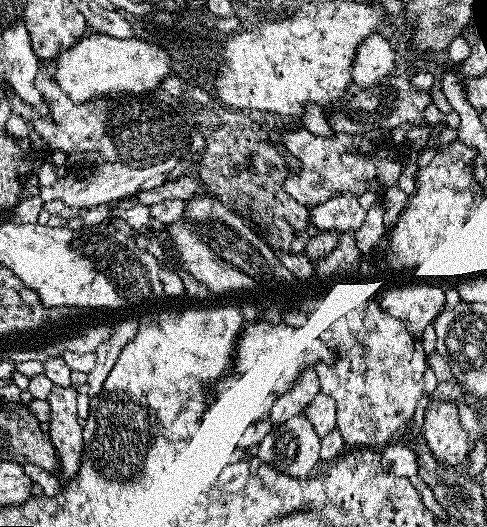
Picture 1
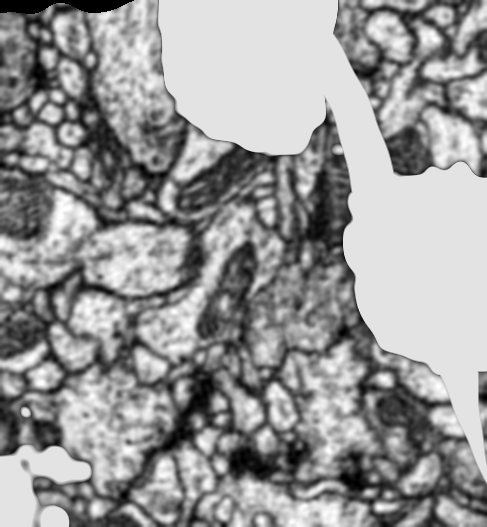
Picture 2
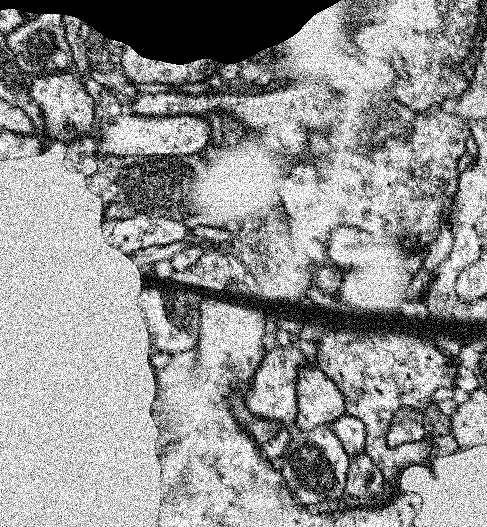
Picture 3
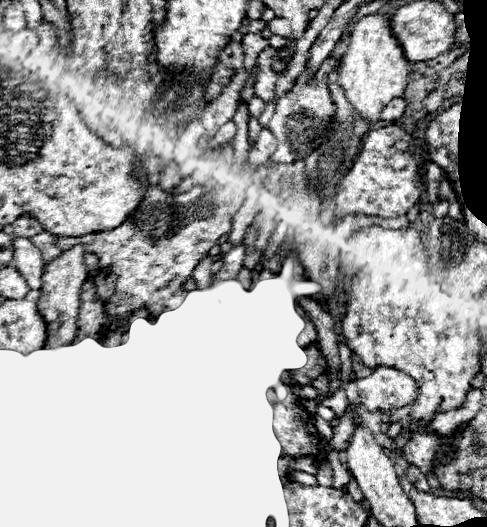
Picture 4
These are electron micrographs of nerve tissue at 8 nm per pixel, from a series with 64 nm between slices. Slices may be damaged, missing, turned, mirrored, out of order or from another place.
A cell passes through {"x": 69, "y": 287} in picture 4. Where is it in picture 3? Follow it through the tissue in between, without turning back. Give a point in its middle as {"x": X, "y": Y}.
{"x": 274, "y": 391}

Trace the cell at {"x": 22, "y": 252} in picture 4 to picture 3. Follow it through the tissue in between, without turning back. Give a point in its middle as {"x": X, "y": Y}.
{"x": 319, "y": 400}

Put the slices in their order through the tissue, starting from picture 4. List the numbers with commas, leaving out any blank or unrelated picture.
4, 1, 2, 3

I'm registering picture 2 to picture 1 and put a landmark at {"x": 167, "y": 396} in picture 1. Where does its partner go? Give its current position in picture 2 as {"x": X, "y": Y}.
{"x": 62, "y": 255}

